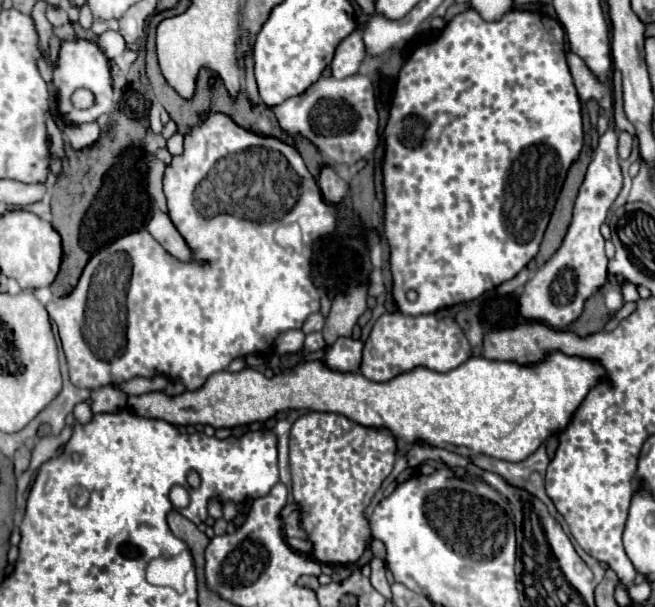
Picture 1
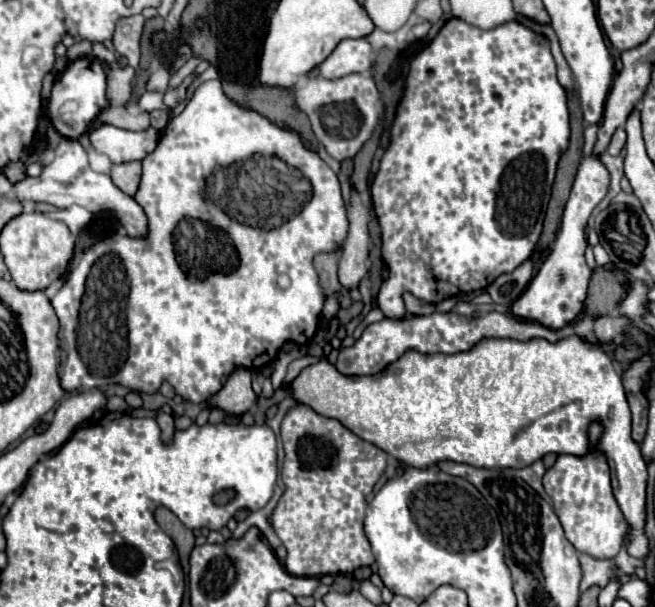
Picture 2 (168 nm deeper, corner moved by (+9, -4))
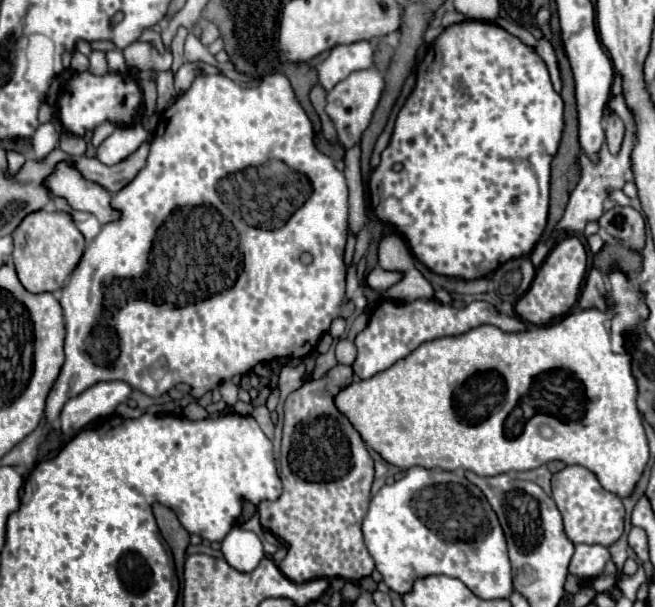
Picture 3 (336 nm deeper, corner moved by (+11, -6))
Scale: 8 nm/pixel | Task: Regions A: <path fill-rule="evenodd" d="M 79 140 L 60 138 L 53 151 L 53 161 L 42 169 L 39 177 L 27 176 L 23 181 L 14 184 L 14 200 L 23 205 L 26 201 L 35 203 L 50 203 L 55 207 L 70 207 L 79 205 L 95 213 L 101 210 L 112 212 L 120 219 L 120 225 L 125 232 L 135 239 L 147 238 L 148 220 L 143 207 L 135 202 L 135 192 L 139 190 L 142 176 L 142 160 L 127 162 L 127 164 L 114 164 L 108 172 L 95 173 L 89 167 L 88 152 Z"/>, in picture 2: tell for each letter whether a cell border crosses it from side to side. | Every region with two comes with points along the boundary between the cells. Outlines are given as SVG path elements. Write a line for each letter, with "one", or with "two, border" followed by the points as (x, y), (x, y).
A: two, border (108, 172), (112, 182), (120, 190), (133, 197)

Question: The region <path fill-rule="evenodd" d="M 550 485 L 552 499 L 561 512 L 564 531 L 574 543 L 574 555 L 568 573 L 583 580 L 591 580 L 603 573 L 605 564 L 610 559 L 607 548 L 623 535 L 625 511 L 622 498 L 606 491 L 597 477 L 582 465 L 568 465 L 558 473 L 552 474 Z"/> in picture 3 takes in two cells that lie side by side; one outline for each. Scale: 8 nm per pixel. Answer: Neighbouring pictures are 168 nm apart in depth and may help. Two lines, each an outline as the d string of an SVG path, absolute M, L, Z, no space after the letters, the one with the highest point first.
M568 465L552 474L552 499L561 512L564 531L574 544L598 544L609 548L623 535L625 518L622 498L606 491L597 477L582 465Z
M574 544L574 555L568 567L568 573L583 580L591 580L603 573L610 552L598 544Z

